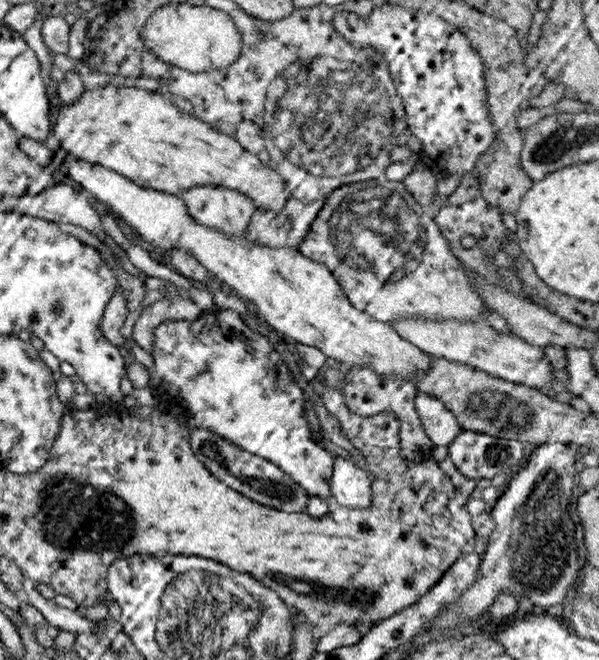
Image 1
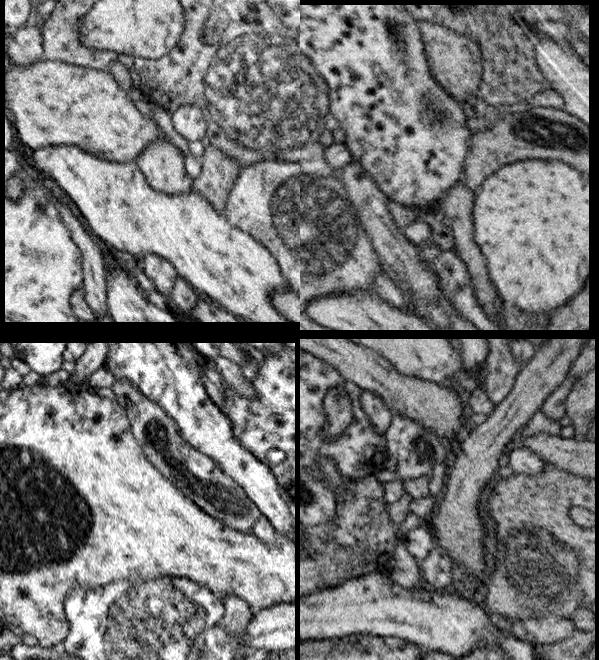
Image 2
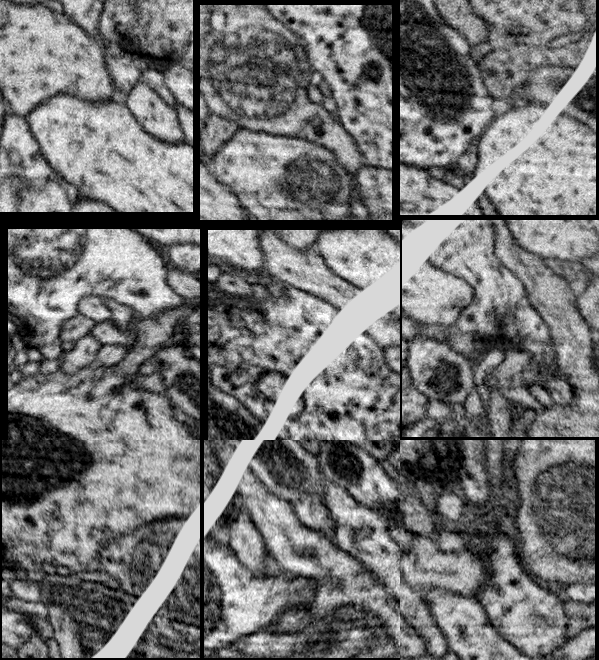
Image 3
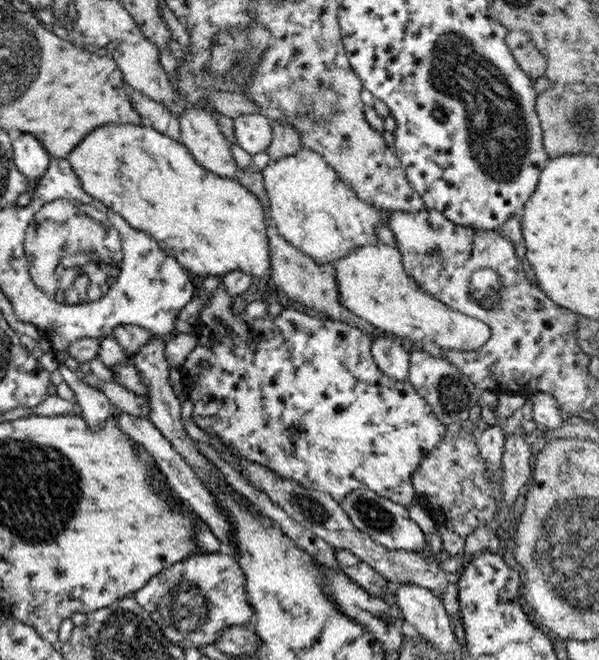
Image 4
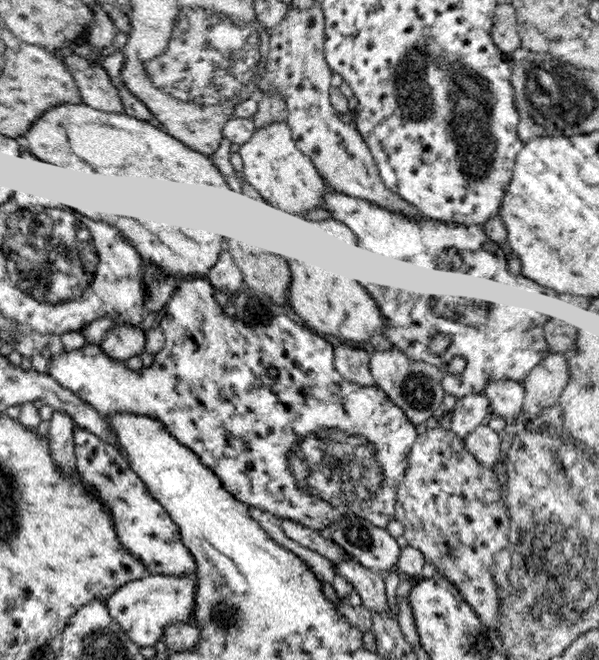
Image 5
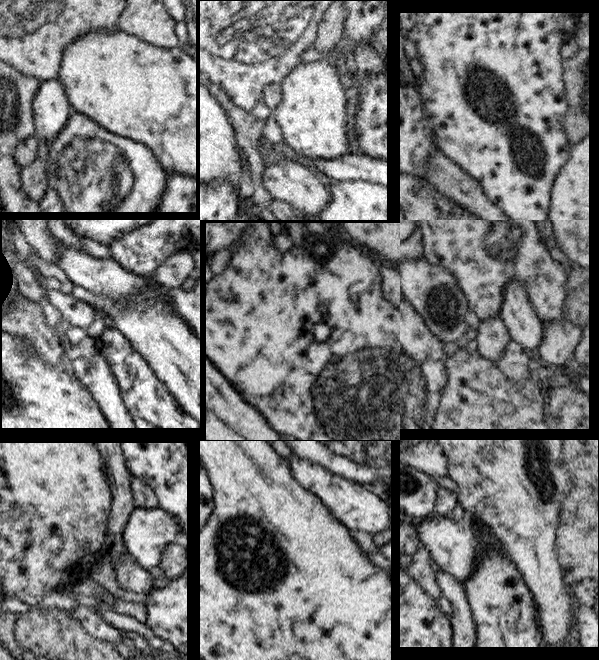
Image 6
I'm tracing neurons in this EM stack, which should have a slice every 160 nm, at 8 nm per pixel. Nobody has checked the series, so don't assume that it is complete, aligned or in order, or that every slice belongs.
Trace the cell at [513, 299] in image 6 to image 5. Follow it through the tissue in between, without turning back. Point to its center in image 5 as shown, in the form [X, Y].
[506, 399]

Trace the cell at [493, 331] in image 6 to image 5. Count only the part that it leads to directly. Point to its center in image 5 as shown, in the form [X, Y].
[468, 413]

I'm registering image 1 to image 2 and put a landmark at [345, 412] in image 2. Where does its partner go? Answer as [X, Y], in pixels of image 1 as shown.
[401, 411]

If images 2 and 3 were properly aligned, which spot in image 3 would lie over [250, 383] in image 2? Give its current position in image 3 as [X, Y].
[278, 325]

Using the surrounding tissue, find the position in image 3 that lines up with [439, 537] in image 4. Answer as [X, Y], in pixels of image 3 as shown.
[431, 507]

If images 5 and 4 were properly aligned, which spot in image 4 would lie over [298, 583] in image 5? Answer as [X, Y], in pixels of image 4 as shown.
[327, 582]

